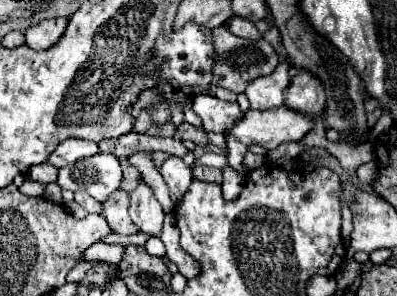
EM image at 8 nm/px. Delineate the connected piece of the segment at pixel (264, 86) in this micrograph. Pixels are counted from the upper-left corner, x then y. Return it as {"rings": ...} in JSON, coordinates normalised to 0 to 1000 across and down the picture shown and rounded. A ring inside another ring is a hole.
{"rings":[[[710,203],[700,230],[680,257],[655,257],[625,284],[620,324],[630,338],[630,365],[675,372],[715,351],[715,304],[730,284],[730,216]]]}

